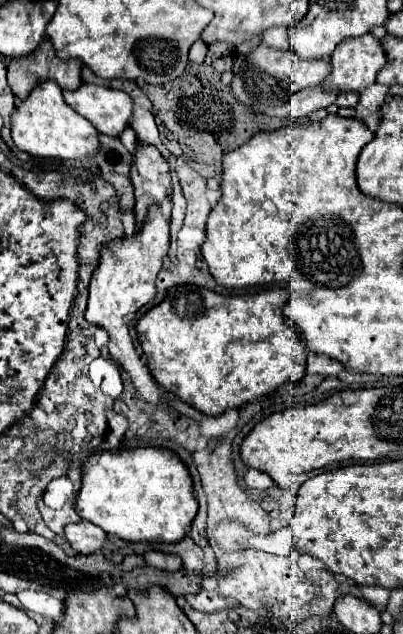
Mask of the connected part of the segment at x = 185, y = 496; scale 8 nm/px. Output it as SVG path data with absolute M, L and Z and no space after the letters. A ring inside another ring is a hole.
M164 447L100 451L82 461L82 487L76 511L82 519L124 541L176 543L198 511L192 477L182 459Z

